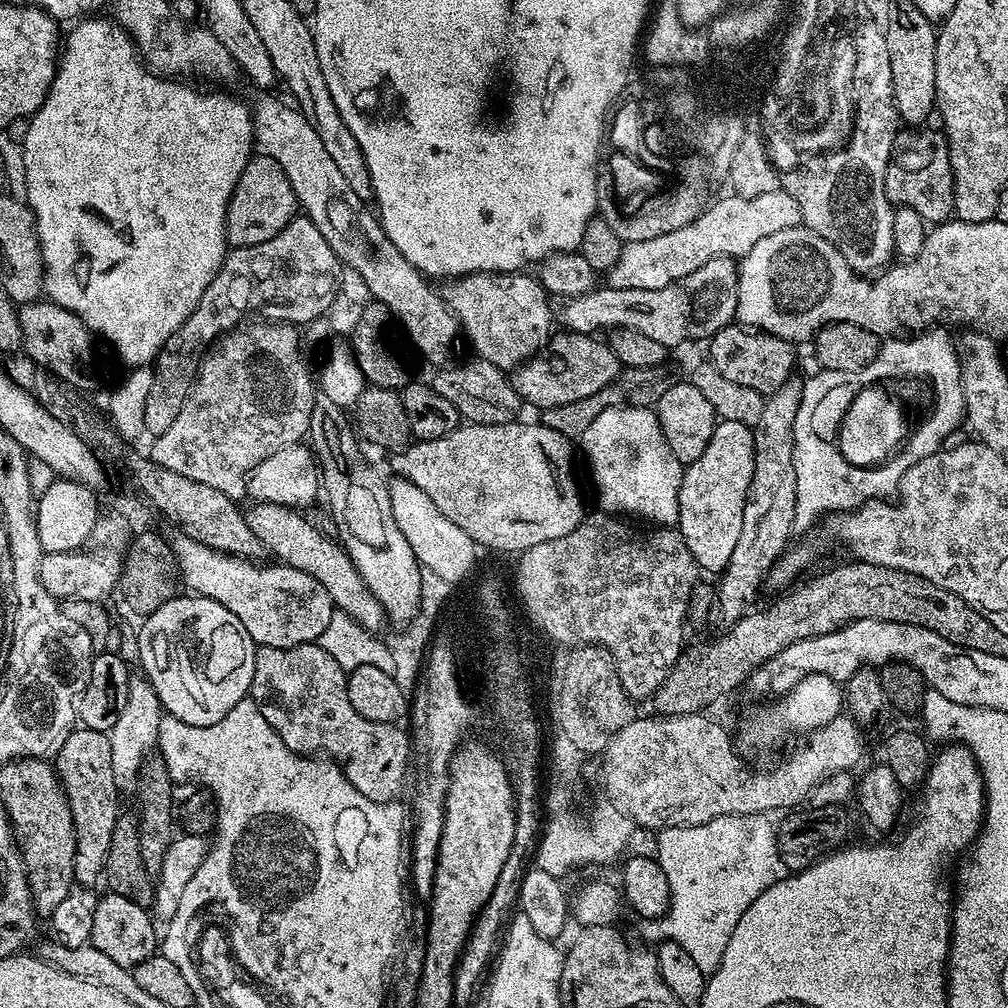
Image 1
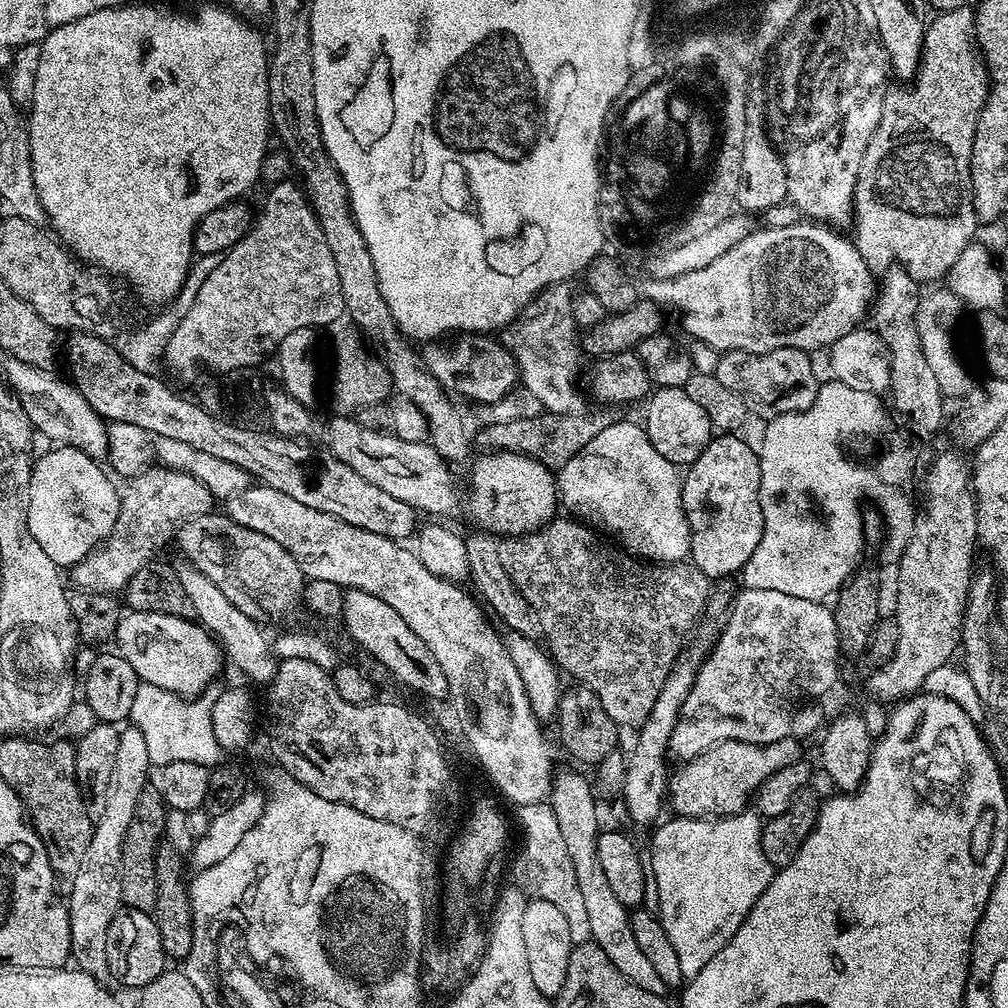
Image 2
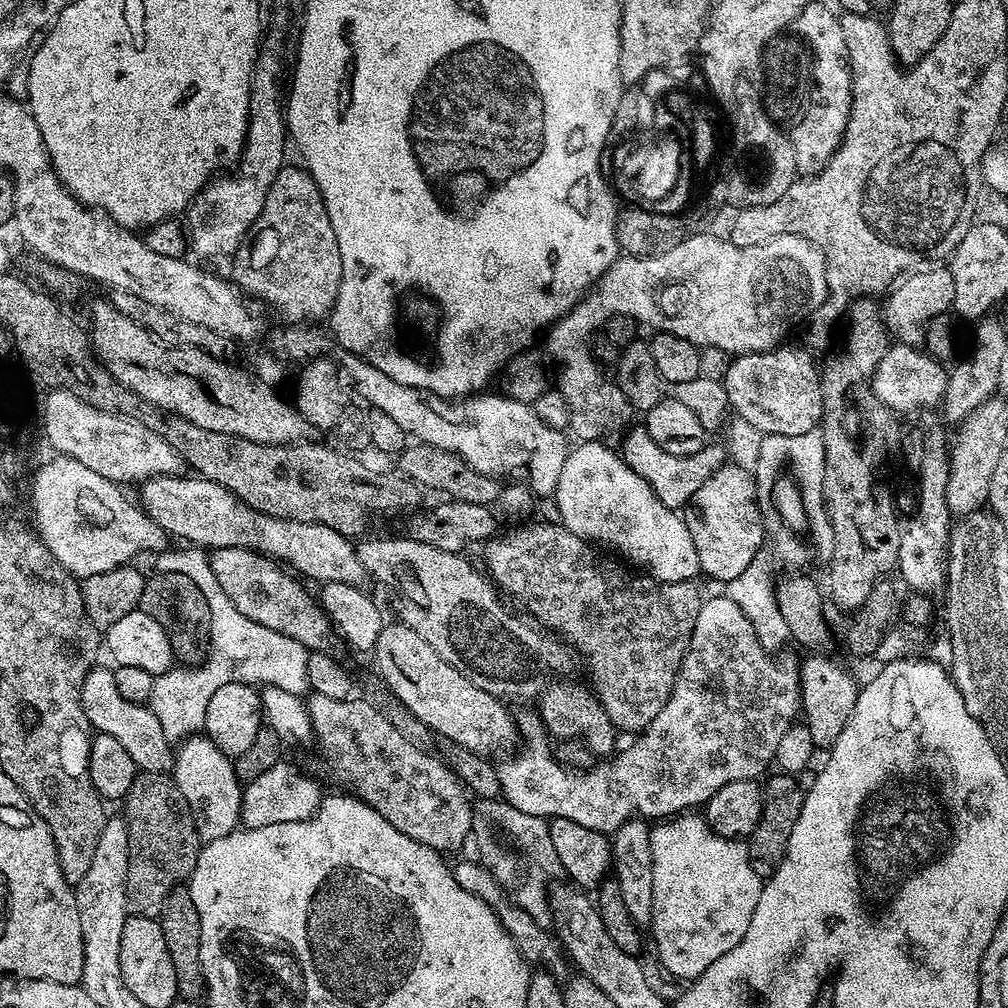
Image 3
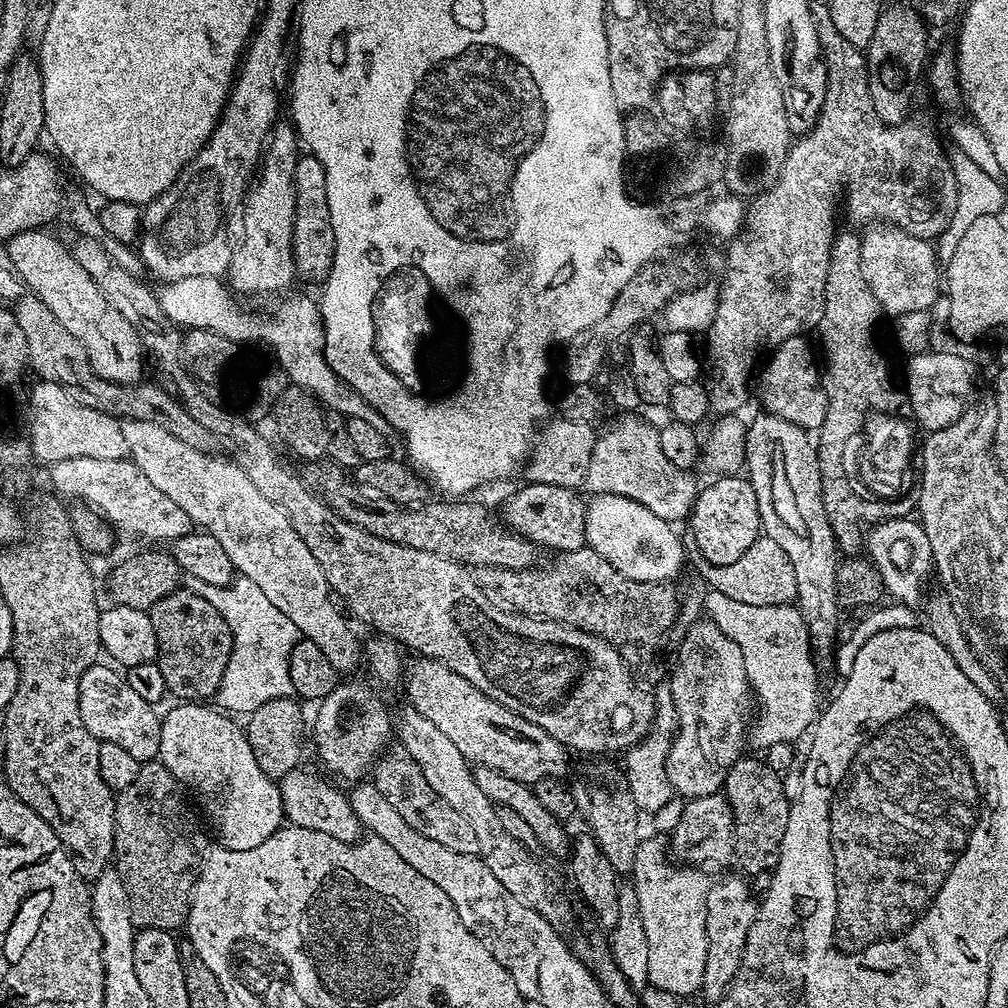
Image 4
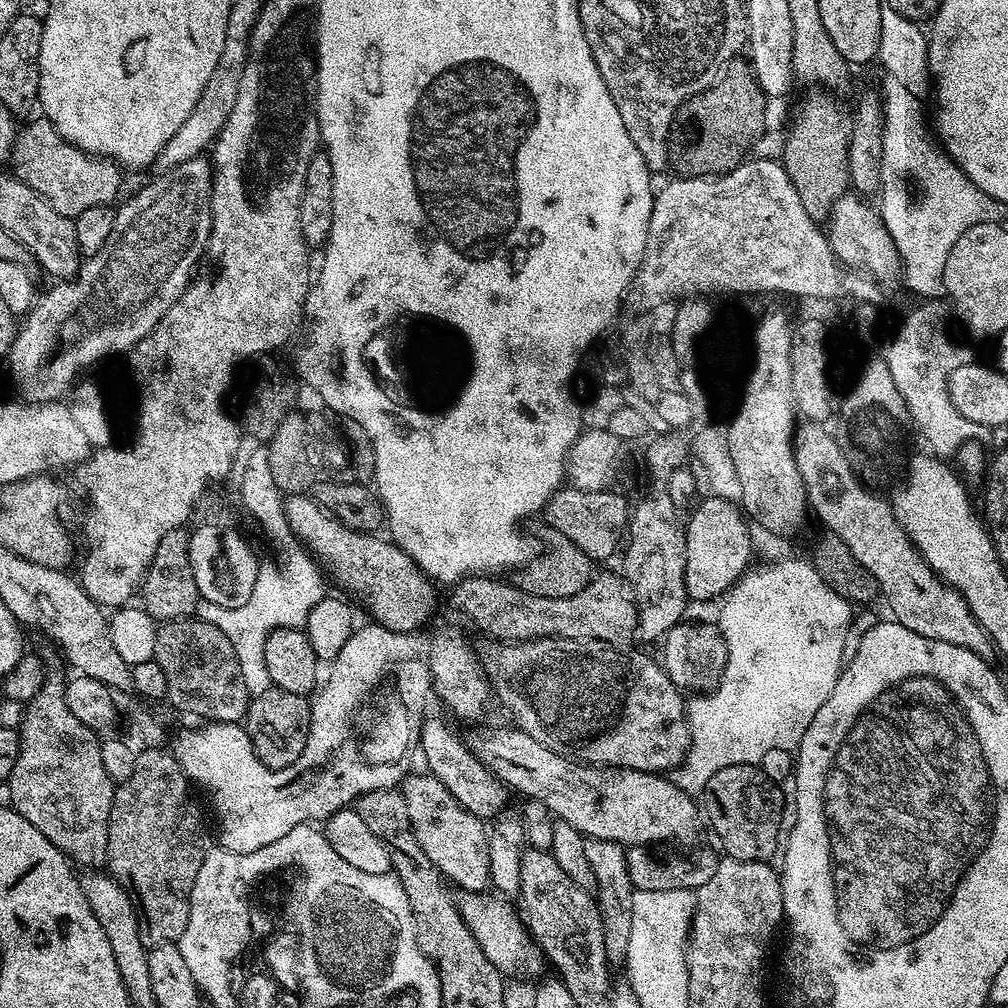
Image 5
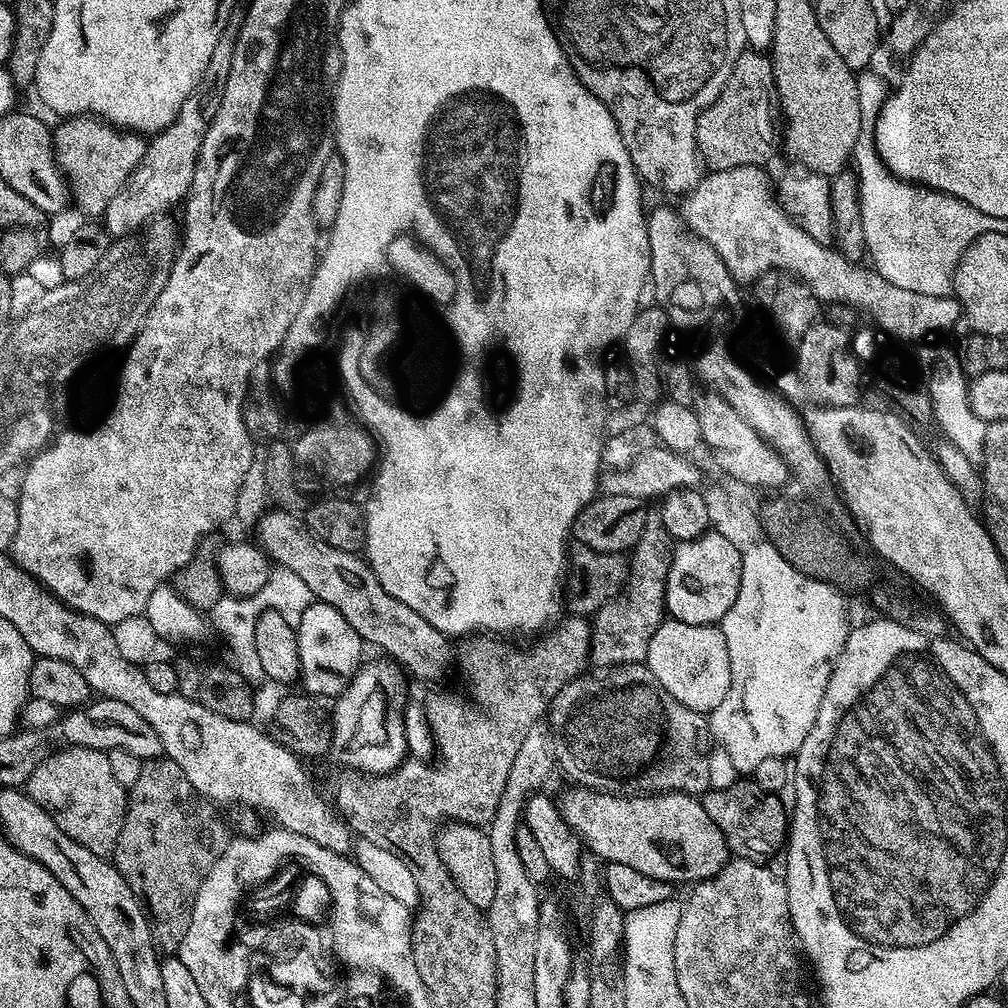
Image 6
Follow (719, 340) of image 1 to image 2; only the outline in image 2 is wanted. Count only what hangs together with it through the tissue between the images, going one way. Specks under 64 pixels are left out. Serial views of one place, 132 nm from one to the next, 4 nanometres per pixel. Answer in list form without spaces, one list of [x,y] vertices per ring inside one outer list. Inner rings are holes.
[[[779,348],[769,352],[730,350],[719,353],[718,359],[720,361],[717,362],[716,368],[714,367],[714,374],[718,378],[718,382],[722,382],[722,386],[734,390],[734,394],[738,394],[738,398],[742,398],[742,402],[746,402],[749,413],[753,417],[771,418],[773,416],[787,416],[790,412],[801,412],[810,407],[811,402],[816,398],[818,379],[816,380],[816,372],[812,369],[813,357],[797,348]]]

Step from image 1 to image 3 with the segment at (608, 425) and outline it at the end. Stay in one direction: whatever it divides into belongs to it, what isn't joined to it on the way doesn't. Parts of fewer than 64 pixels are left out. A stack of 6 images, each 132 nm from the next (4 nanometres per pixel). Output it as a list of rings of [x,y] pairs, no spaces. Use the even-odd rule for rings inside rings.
[[[586,440],[577,443],[569,451],[566,466],[562,466],[562,474],[558,478],[558,486],[554,493],[556,512],[560,515],[557,516],[559,523],[563,524],[566,530],[570,530],[570,534],[593,545],[609,544],[613,548],[611,551],[621,552],[616,554],[625,561],[628,559],[641,564],[644,567],[641,569],[653,580],[661,580],[663,584],[695,581],[701,575],[701,570],[698,550],[694,550],[694,538],[688,529],[687,519],[683,515],[680,517],[681,513],[677,509],[667,508],[646,478],[639,476],[615,447],[612,449],[607,448],[608,446],[599,440]]]

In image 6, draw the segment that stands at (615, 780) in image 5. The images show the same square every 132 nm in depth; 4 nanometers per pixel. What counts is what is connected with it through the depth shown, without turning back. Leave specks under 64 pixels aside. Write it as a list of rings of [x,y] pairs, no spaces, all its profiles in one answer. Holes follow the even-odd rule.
[[[572,786],[564,797],[559,797],[558,803],[566,822],[575,829],[587,849],[589,846],[593,852],[591,855],[601,861],[630,866],[635,872],[668,881],[675,886],[695,886],[701,880],[714,878],[728,865],[730,853],[726,838],[722,830],[714,826],[710,814],[706,814],[703,803],[695,796],[687,796],[681,792],[626,796],[615,792],[598,792],[595,788]]]

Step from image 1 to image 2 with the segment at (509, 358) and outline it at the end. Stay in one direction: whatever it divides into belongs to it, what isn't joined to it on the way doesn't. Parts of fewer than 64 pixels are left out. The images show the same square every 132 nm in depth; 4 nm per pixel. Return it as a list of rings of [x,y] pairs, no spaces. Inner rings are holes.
[[[568,282],[551,284],[537,292],[536,299],[515,321],[516,333],[510,339],[519,383],[539,399],[543,411],[554,414],[578,414],[586,408],[585,393],[580,393],[582,336],[572,313],[572,286]]]

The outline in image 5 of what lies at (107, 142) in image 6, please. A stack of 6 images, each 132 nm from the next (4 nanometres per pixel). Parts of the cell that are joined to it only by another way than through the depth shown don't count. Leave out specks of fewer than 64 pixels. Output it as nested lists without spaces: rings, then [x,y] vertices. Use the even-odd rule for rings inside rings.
[[[47,118],[39,119],[25,128],[23,125],[12,144],[10,164],[16,167],[16,179],[29,184],[58,214],[67,217],[75,218],[82,210],[90,210],[90,206],[111,205],[120,192],[121,169],[111,159],[97,158],[75,148]]]

